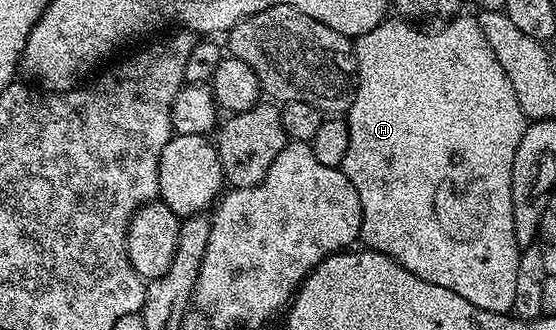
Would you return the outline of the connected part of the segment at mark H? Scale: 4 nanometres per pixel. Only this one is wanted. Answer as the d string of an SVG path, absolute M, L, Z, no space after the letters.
M463 16L448 20L444 24L447 26L440 33L418 33L411 26L414 24L406 20L385 19L377 27L373 27L373 31L357 38L353 45L357 84L353 103L345 114L349 145L341 168L361 199L359 236L366 248L389 255L394 261L401 263L405 271L413 271L417 279L425 279L425 283L437 283L437 287L449 287L449 291L457 291L457 295L461 295L461 299L469 299L473 307L481 307L494 313L511 313L520 250L514 239L510 177L513 175L514 152L517 151L525 128L525 118L521 111L521 103L517 103L517 95L513 95L513 83L509 83L509 75L501 69L501 63L497 61L497 55L489 45L489 39L485 39L485 31L481 31L474 16Z

